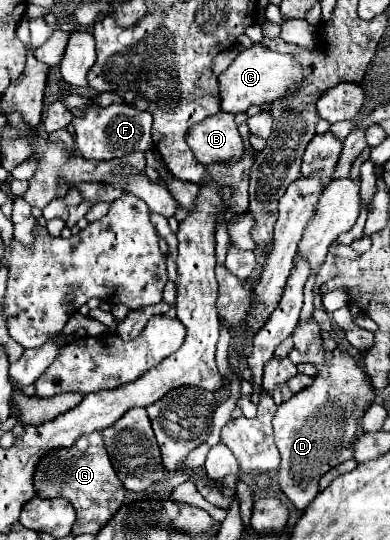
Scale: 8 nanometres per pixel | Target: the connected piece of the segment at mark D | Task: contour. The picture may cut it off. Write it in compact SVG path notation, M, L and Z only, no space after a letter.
M316 337L306 353L292 349L288 358L294 364L312 363L316 367L314 381L284 401L274 415L276 447L282 455L278 483L286 497L302 511L318 495L318 477L328 469L354 459L354 449L350 449L360 437L362 417L374 401L374 387L364 367L356 357L342 351L324 351L322 337Z

